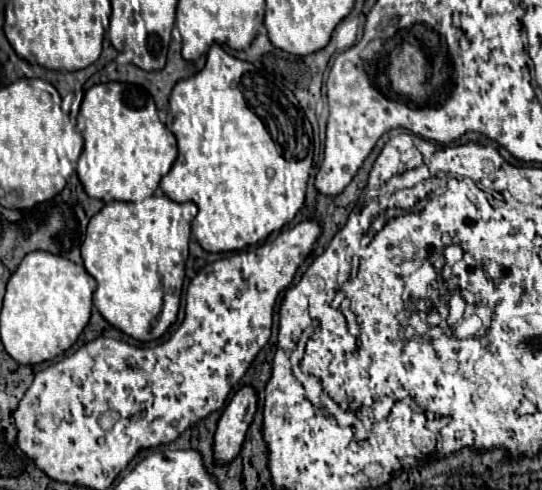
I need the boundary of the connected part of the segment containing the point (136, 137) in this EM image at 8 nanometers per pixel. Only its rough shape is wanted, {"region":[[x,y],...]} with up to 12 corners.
{"region":[[151,95],[83,97],[77,175],[89,197],[143,201],[177,157]]}

